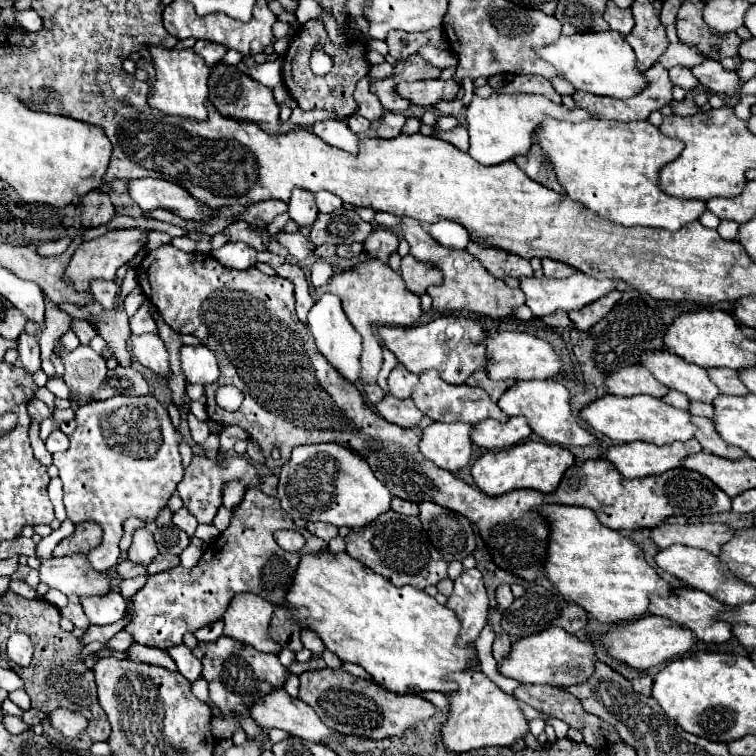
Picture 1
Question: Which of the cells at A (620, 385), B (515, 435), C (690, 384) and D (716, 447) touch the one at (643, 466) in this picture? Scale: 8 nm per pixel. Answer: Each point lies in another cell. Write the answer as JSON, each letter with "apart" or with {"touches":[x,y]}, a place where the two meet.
{"A":"apart","B":"apart","C":"apart","D":{"touches":[699,443]}}

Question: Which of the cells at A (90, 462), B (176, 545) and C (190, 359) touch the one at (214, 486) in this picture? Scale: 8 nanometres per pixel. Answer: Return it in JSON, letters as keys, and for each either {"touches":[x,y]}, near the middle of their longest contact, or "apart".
{"A":{"touches":[181,479]},"B":"apart","C":"apart"}

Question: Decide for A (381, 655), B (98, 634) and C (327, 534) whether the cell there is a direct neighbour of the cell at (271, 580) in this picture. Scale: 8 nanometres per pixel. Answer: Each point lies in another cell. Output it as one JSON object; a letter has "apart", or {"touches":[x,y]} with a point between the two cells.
{"A":{"touches":[295,572]},"B":{"touches":[131,613]},"C":{"touches":[315,535]}}

